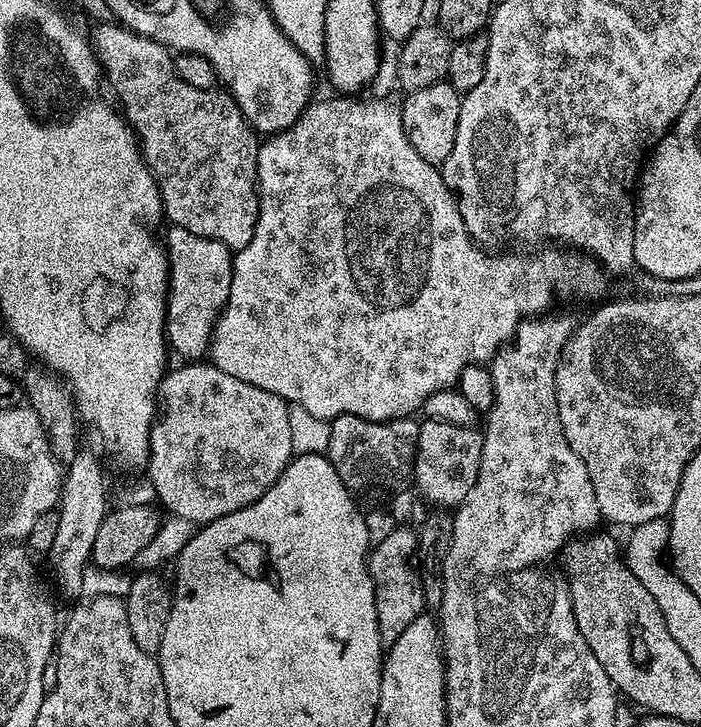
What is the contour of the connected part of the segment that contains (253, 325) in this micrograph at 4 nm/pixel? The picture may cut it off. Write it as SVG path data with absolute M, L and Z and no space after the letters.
M348 94L333 97L333 100L313 99L287 127L275 136L267 137L260 145L256 167L260 209L254 238L235 253L230 298L212 331L210 360L218 370L242 378L242 382L250 382L250 386L270 390L270 394L278 394L289 405L302 406L302 410L310 410L310 414L329 422L346 414L367 420L403 420L416 414L412 412L419 413L430 394L453 387L466 366L491 362L515 336L521 320L535 318L551 309L548 307L556 292L560 296L577 296L580 300L603 294L605 269L580 250L544 246L541 252L532 252L529 256L487 256L484 253L487 251L466 230L456 198L444 181L443 171L426 162L426 158L420 157L418 150L410 146L410 138L406 138L402 126L401 101L392 96L376 96L373 100L356 100L360 98Z

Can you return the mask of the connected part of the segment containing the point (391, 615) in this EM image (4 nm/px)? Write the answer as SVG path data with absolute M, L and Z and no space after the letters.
M398 526L378 545L371 545L368 554L368 573L374 586L374 606L378 618L380 647L390 650L406 626L414 622L426 608L424 591L420 585L420 573L414 567L416 558L417 529Z

